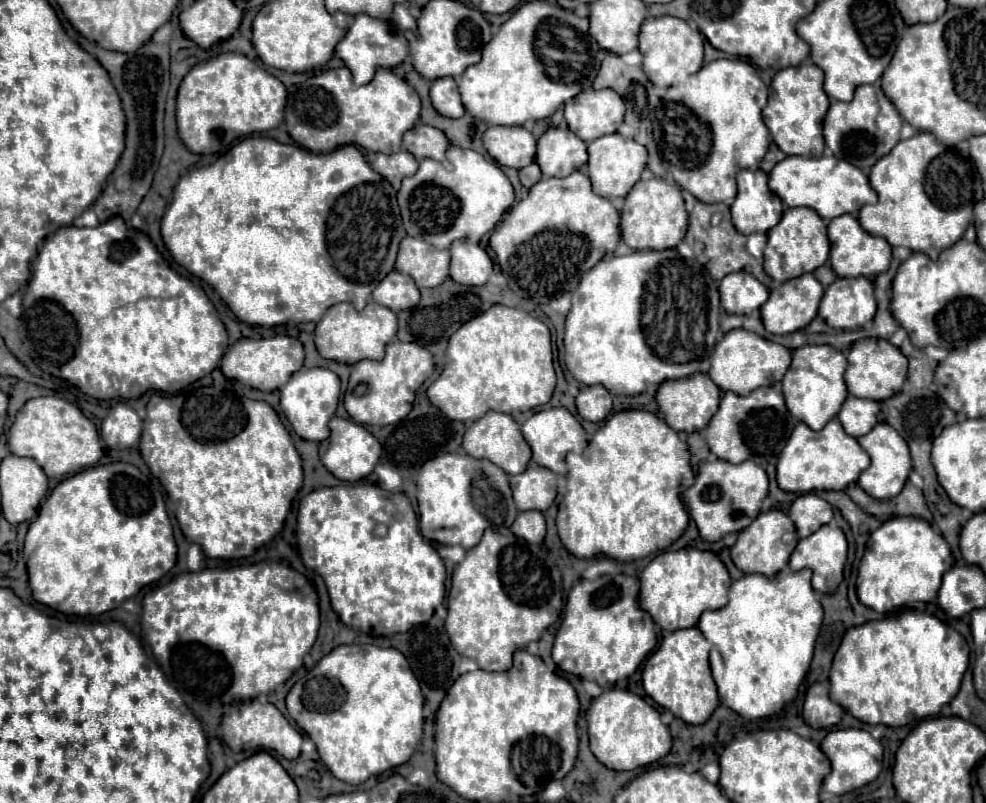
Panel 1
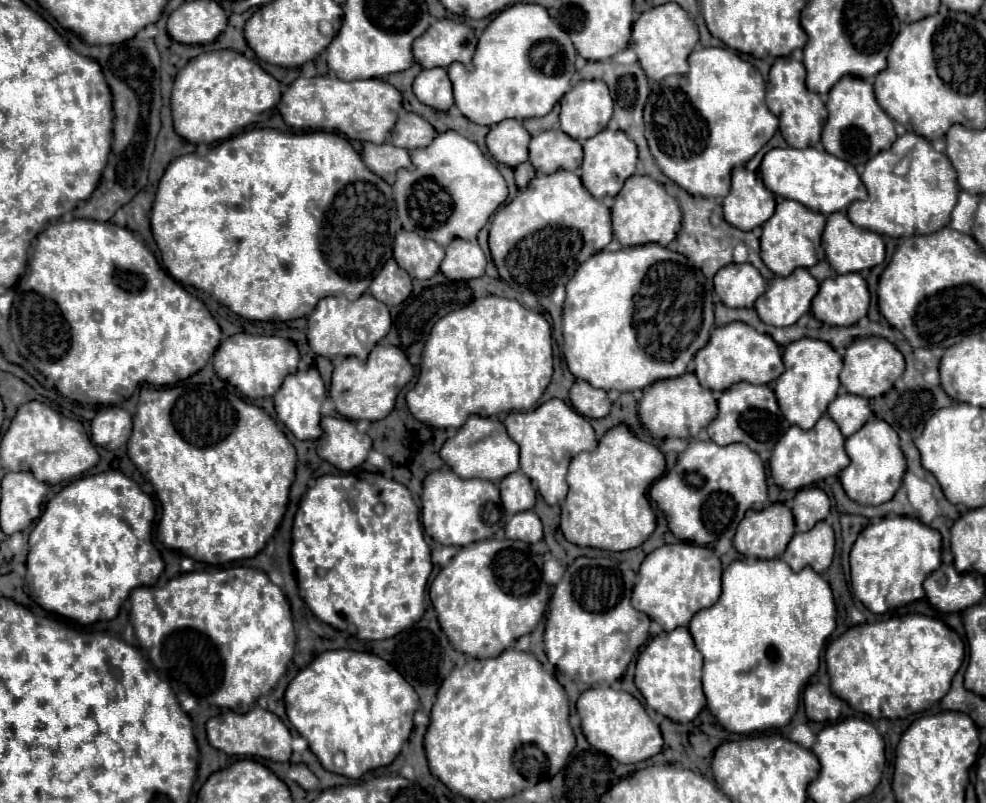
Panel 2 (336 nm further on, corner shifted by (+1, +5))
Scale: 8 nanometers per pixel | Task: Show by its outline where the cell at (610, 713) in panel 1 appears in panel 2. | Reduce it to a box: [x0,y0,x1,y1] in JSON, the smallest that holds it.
[576,686,664,764]

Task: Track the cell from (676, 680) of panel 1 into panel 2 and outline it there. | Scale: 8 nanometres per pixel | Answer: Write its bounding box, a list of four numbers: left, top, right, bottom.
[634,626,706,722]

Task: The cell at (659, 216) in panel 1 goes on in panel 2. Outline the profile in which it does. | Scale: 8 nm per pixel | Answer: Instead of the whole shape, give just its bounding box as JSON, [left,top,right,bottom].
[612,176,680,246]

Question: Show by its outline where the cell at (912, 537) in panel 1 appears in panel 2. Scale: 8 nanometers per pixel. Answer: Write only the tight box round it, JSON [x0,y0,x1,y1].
[850,516,940,614]

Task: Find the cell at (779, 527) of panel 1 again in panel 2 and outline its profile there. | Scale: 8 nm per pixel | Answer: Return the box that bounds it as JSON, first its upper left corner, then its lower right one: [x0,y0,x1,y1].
[734,502,794,558]

